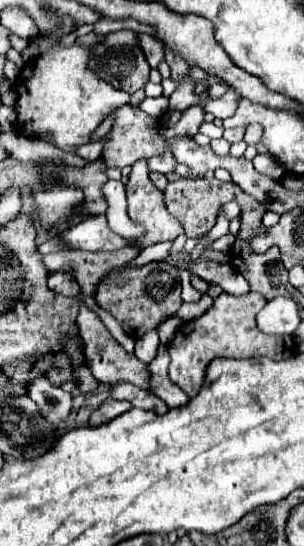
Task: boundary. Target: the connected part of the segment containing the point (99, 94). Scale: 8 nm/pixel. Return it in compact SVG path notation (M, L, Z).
M53 37L53 41L55 47L29 63L17 79L17 125L23 135L31 137L51 133L51 143L73 153L77 145L89 143L89 135L99 127L99 123L113 107L129 103L129 93L113 89L95 73L87 71L89 51L79 43L61 47L57 43L57 37Z

